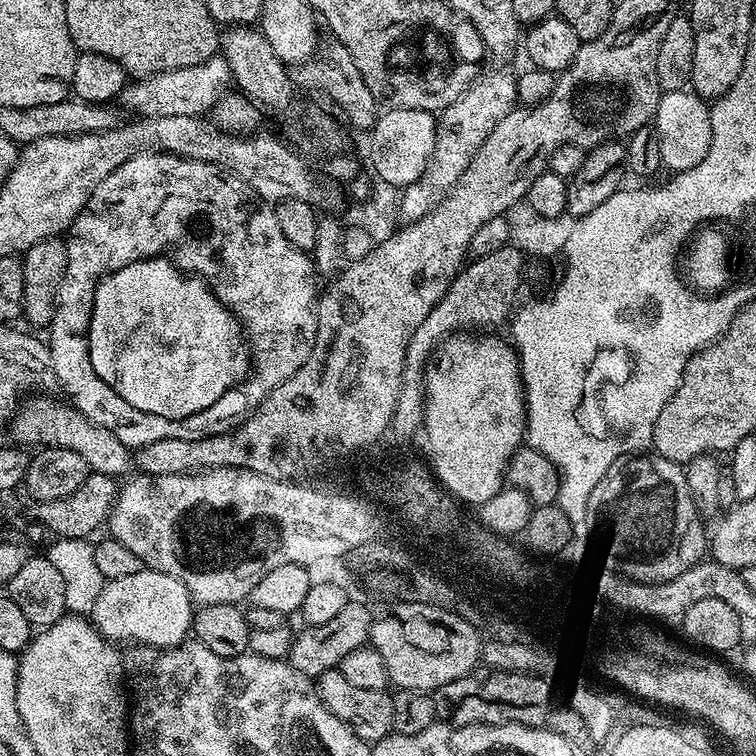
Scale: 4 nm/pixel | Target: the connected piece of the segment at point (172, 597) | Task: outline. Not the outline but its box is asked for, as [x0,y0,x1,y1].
[90,567,194,647]

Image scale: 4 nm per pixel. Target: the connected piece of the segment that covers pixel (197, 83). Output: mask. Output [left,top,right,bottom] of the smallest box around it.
[119,54,232,117]

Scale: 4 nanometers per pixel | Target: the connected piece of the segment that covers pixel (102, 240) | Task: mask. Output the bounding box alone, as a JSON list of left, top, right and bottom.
[46,150,288,424]

